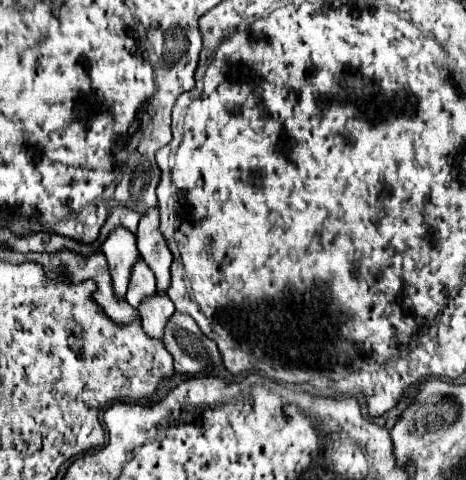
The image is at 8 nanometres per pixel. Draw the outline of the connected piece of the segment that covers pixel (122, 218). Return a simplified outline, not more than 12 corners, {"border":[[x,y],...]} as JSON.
{"border":[[121,206],[113,208],[89,254],[101,250],[103,240],[117,226],[137,232],[141,214]]}

